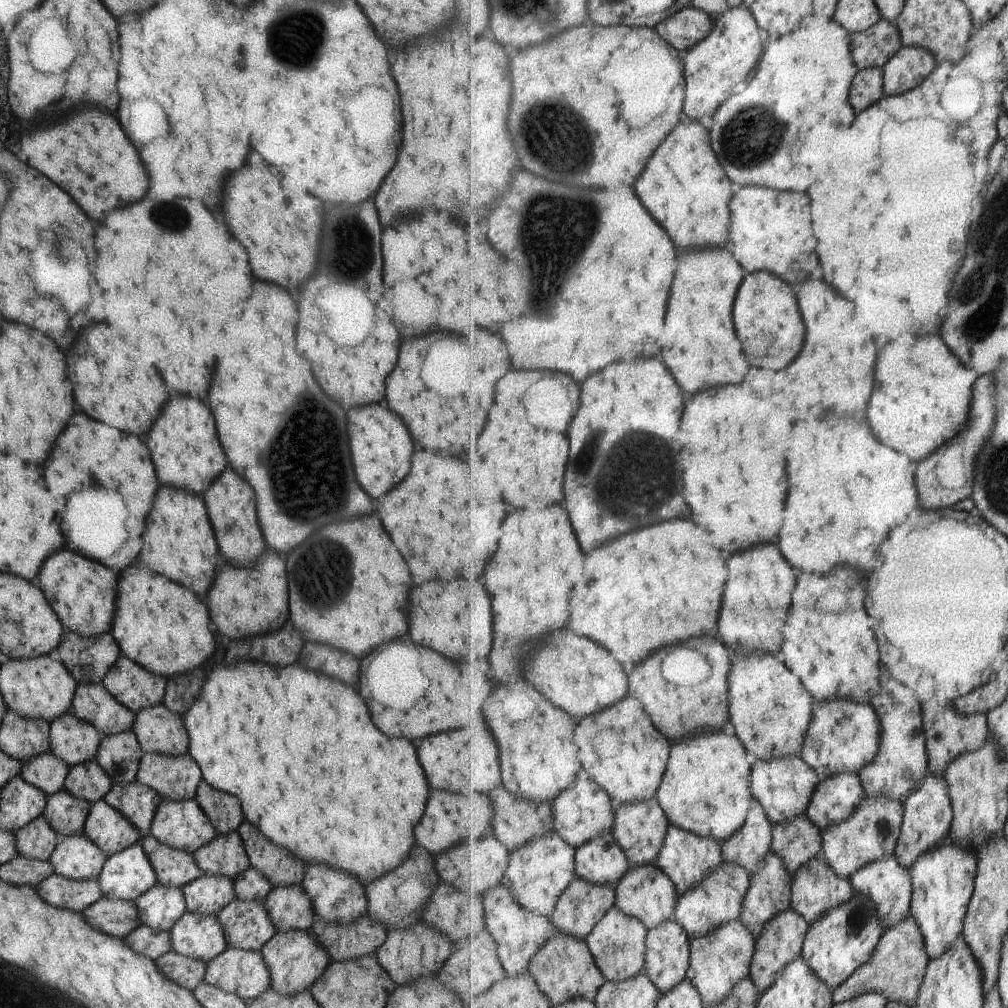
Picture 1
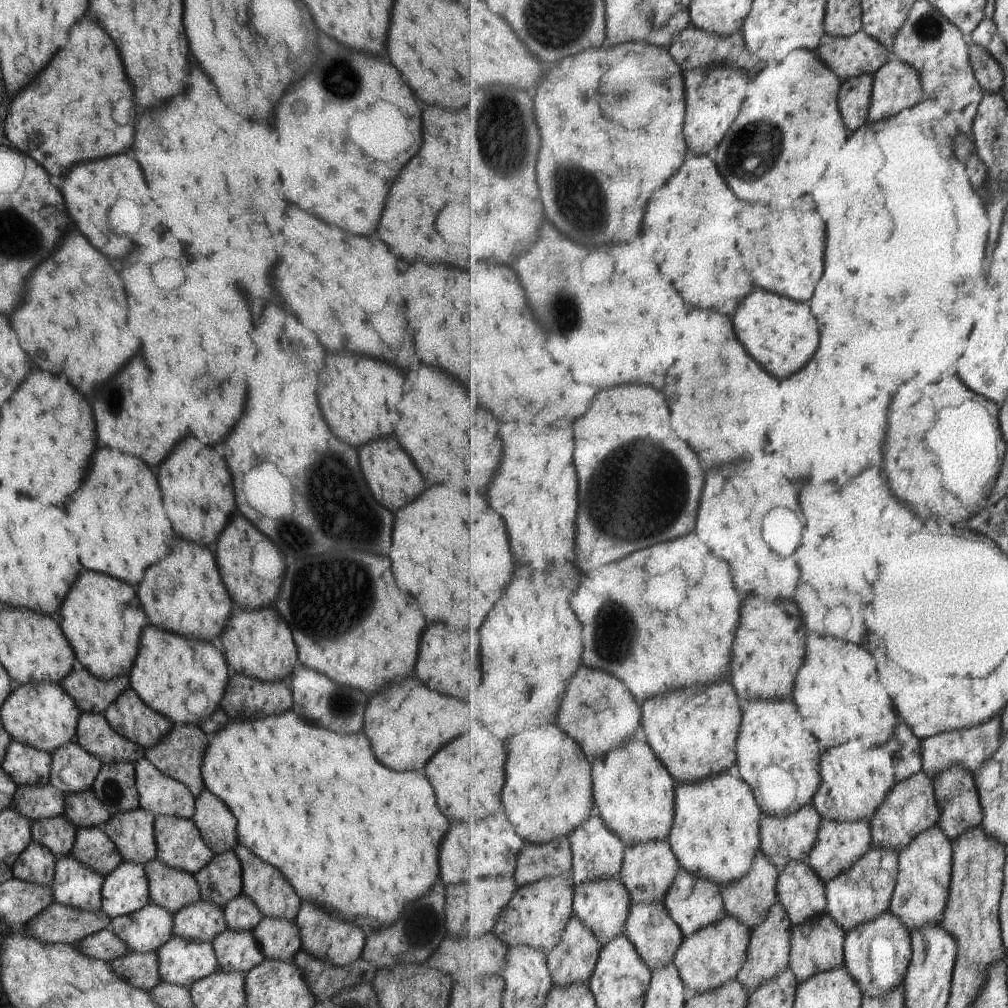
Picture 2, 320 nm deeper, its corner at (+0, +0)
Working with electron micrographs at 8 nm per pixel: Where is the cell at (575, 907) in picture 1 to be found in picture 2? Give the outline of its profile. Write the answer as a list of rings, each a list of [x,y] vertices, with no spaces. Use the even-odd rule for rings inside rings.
[[[573,914],[561,936],[561,942],[548,953],[554,986],[573,982],[589,983],[602,949],[604,944],[597,934],[593,934],[593,930],[585,926],[577,914]]]

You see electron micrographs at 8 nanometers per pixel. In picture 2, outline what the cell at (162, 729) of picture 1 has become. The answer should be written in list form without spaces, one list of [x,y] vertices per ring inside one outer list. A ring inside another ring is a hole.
[[[173,724],[167,734],[163,734],[153,746],[144,749],[144,758],[149,760],[159,772],[168,778],[177,780],[185,784],[194,798],[199,796],[199,792],[204,790],[202,778],[200,776],[201,760],[203,760],[203,750],[207,746],[207,736],[195,724]]]

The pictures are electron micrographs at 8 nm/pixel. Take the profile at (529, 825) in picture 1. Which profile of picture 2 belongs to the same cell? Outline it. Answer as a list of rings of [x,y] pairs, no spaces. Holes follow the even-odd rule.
[[[567,836],[546,844],[525,842],[517,856],[514,878],[518,886],[534,884],[547,878],[572,876],[573,854]]]

